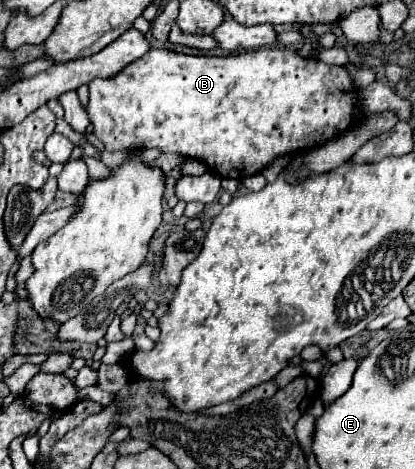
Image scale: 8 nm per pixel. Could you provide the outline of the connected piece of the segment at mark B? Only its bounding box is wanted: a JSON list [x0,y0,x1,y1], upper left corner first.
[87,47,357,181]

